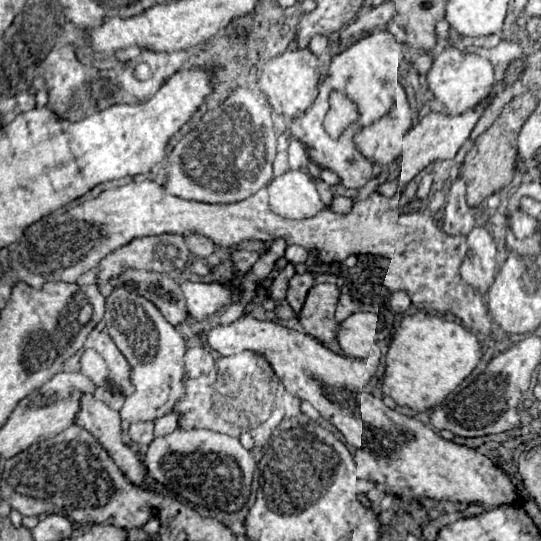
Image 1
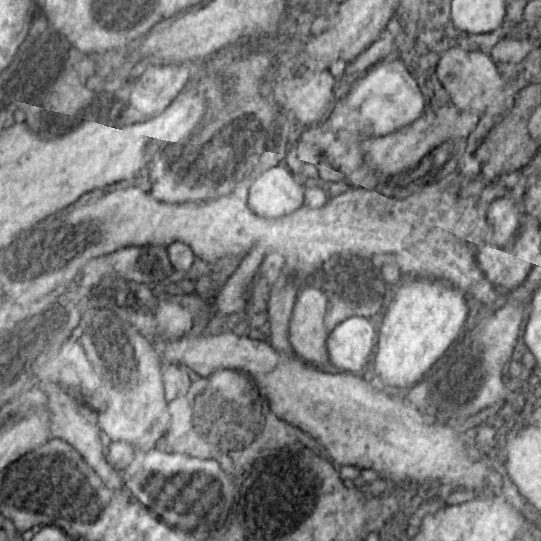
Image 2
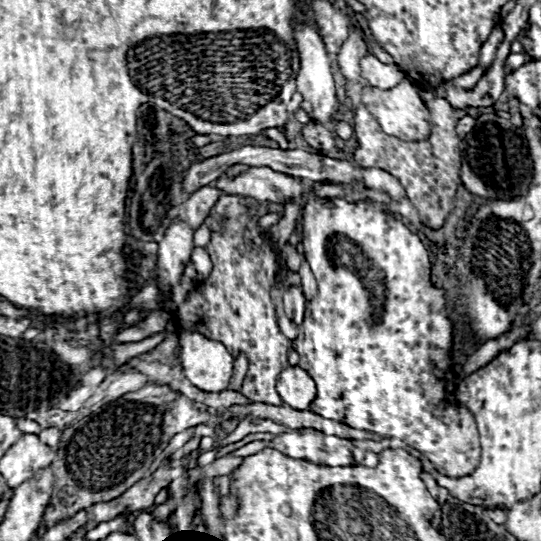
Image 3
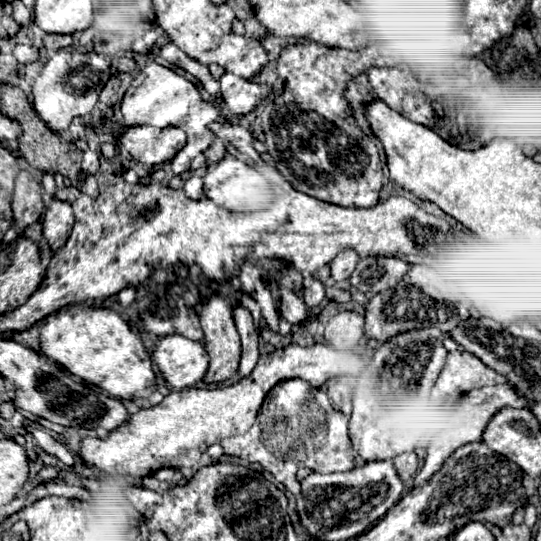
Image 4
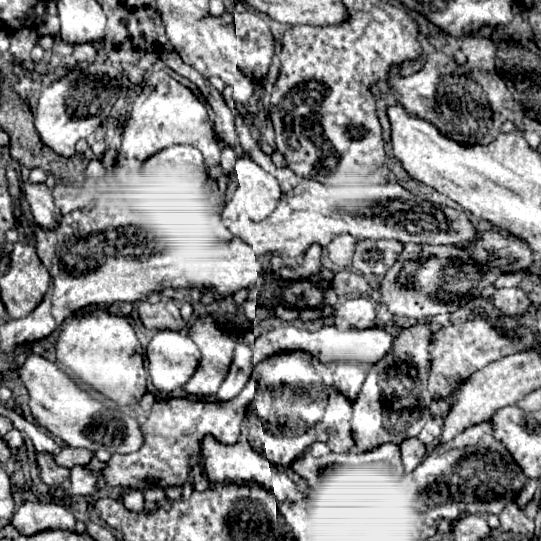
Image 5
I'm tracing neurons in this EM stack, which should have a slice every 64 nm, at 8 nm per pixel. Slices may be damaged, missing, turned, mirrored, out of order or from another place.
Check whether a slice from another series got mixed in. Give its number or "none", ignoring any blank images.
3

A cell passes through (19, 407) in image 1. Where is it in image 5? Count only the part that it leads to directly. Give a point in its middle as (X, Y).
(530, 436)

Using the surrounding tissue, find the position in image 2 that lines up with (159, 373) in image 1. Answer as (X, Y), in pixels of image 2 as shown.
(135, 390)

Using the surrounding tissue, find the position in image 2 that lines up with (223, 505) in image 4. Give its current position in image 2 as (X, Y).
(306, 502)

